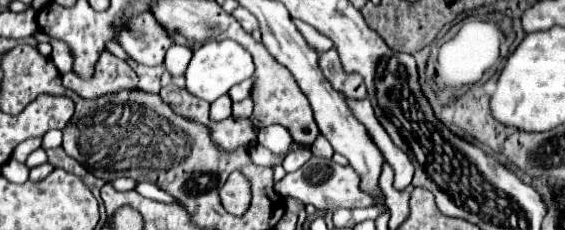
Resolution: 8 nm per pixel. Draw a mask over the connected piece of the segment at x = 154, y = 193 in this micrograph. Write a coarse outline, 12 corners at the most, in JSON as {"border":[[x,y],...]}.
{"border":[[137,183],[135,190],[144,197],[172,203],[174,198],[154,183]]}

